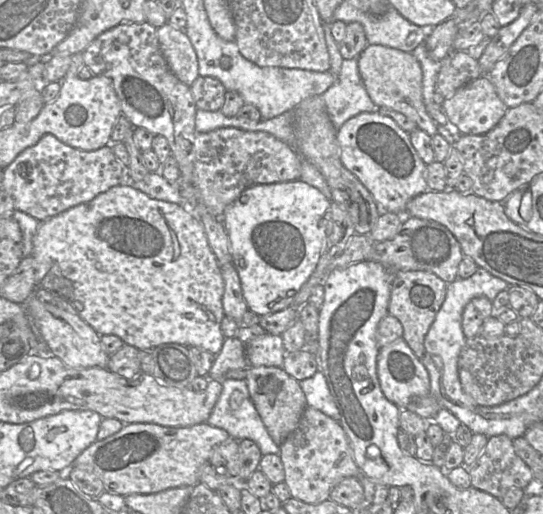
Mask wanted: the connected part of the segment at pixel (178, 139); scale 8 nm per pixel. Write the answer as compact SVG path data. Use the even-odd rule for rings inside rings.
M148 21L141 23L123 22L119 25L101 33L84 51L84 63L95 75L109 77L120 100L122 113L128 118L133 127L143 127L153 135L164 136L170 146L171 154L174 155L180 177L183 181L192 182L194 174L194 139L195 120L197 106L190 86L180 81L171 71L162 54L157 28Z

